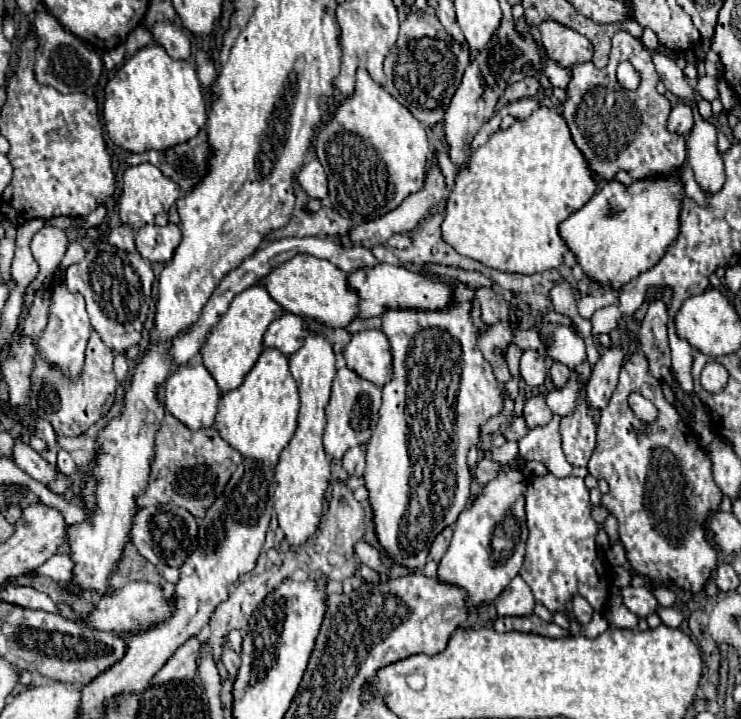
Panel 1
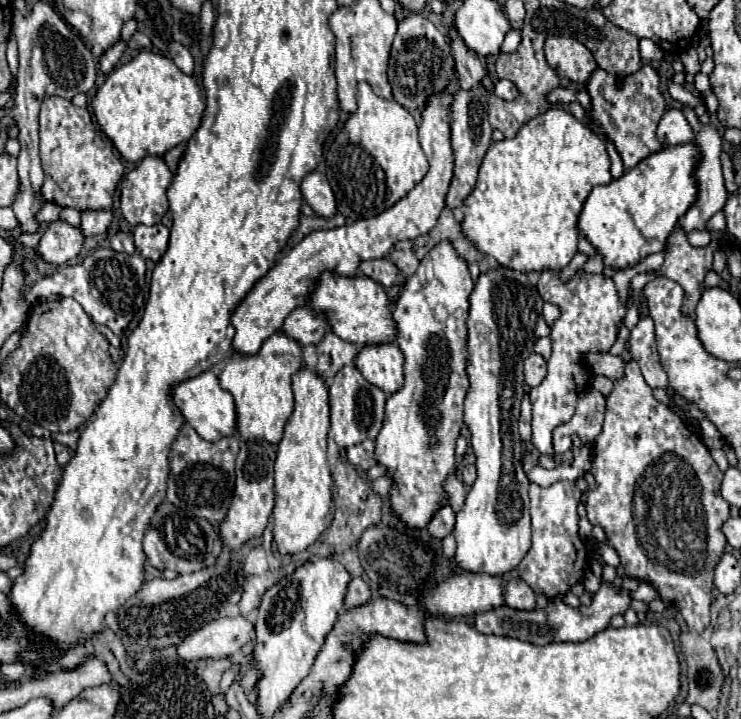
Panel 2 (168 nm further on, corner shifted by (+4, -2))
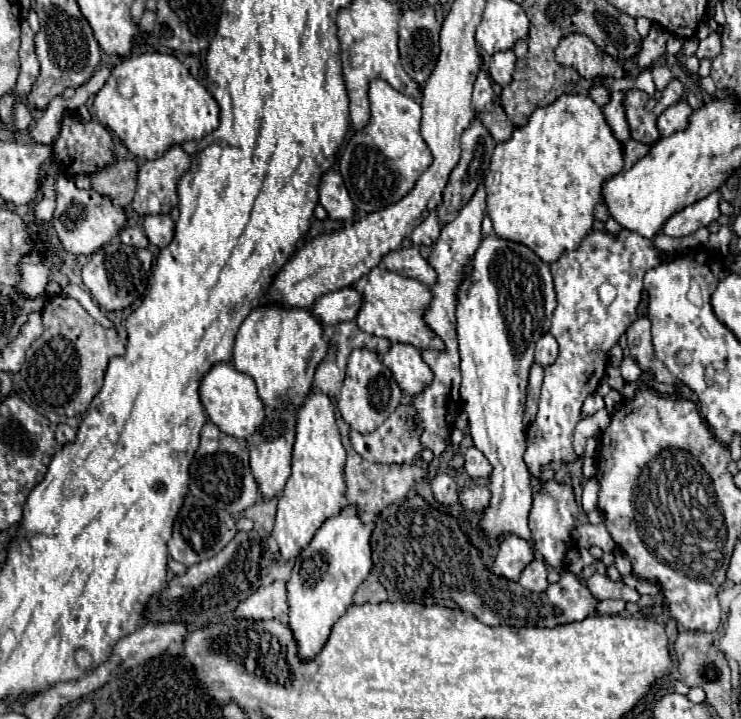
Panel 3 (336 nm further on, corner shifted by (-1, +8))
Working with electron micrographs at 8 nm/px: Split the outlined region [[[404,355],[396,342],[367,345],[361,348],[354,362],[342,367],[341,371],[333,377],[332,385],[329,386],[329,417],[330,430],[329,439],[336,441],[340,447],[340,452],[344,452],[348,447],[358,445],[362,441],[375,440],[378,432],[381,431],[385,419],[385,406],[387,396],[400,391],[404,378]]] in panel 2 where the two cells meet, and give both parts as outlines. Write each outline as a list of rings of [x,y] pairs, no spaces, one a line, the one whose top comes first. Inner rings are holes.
[[[396,342],[367,345],[354,361],[364,379],[382,389],[386,396],[400,391],[404,378],[404,355]]]
[[[354,362],[342,367],[329,386],[329,439],[336,441],[340,452],[362,441],[375,440],[385,419],[387,396],[382,389],[364,379]]]

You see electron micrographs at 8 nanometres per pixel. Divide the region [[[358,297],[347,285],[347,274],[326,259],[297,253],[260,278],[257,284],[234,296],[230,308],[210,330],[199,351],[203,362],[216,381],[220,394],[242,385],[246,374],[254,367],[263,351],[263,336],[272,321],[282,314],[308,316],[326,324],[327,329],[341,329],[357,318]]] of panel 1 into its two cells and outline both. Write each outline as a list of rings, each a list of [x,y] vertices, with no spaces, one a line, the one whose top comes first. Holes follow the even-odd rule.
[[[297,253],[260,278],[257,285],[264,287],[282,309],[293,315],[308,316],[326,324],[327,329],[341,329],[357,318],[358,297],[347,285],[347,274],[326,259]]]
[[[254,284],[234,296],[230,308],[210,330],[202,350],[199,351],[199,361],[203,362],[204,367],[216,381],[220,394],[229,393],[242,385],[246,374],[262,354],[264,332],[270,323],[280,318],[282,314],[285,314],[284,309],[260,285]]]

